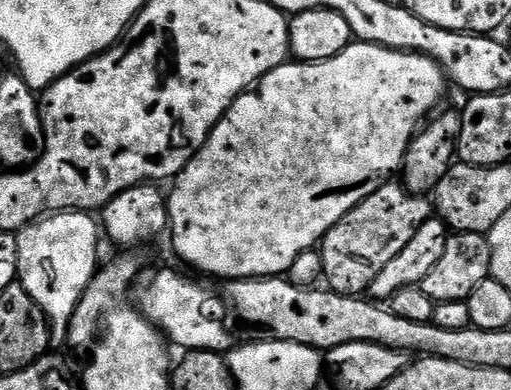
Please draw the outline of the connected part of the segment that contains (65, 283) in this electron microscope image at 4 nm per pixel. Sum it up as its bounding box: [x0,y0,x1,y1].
[17,210,99,339]

